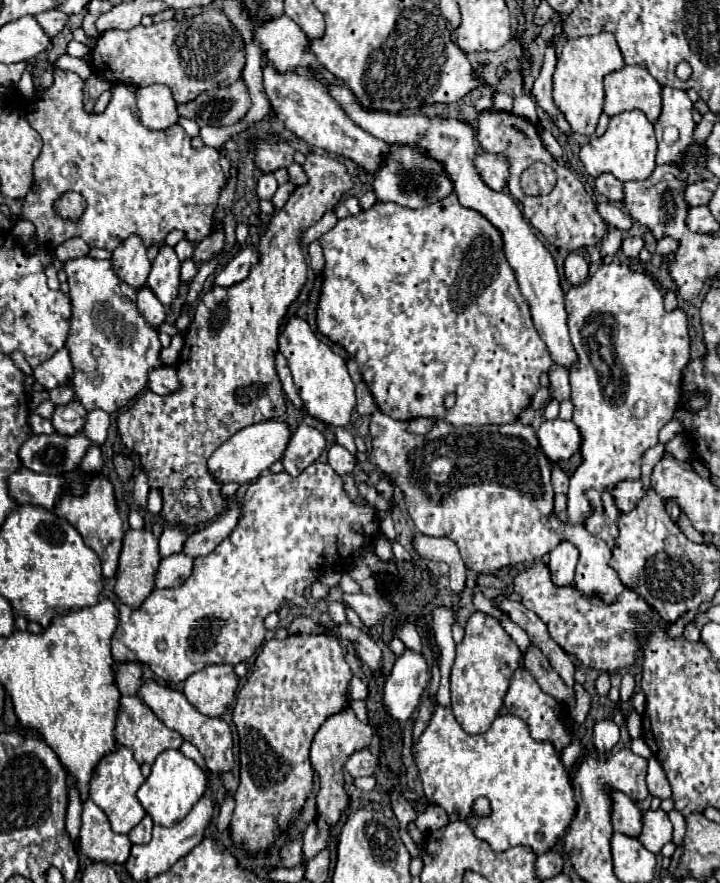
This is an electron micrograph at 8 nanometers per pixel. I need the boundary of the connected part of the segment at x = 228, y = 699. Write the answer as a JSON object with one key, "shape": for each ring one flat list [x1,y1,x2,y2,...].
{"shape":[[210,665,192,673,184,683,186,699,208,717,220,717,234,701,238,677,232,665]]}

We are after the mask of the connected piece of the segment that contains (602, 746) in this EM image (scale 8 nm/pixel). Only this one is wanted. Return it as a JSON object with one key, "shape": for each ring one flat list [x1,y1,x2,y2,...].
{"shape":[[598,721,592,729,592,745,598,751,598,755,606,755,612,751,612,747,618,743,618,733,616,723,612,721]]}

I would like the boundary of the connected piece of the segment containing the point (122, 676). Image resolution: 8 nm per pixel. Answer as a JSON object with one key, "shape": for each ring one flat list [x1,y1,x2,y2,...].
{"shape":[[134,661,118,663,116,669,116,683,122,695,136,695,140,683,142,683,142,669]]}

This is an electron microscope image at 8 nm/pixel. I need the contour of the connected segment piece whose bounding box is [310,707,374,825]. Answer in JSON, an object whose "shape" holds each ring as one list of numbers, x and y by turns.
{"shape":[[346,707,342,713,328,717,326,723,314,735,314,741,310,747,310,761,312,761,314,773,320,779,316,805,318,805,318,817,324,819,328,825,336,825,340,821,342,811,350,805,350,797,344,789,344,763,352,753,366,749,370,745,372,735,374,735,374,729,368,723,358,721,352,707]]}

